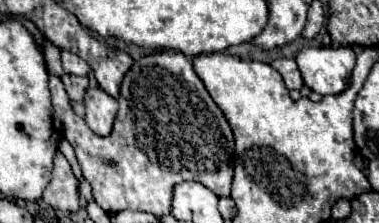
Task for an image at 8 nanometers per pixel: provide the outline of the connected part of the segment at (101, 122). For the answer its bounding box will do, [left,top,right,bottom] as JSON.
[85,89,117,137]

